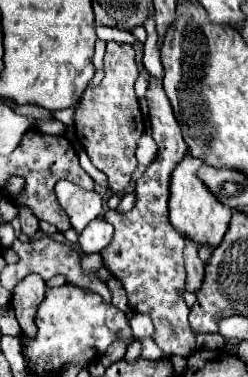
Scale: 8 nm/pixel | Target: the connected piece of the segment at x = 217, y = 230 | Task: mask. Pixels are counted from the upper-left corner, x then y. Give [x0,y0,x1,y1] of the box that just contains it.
[168,151,232,245]

